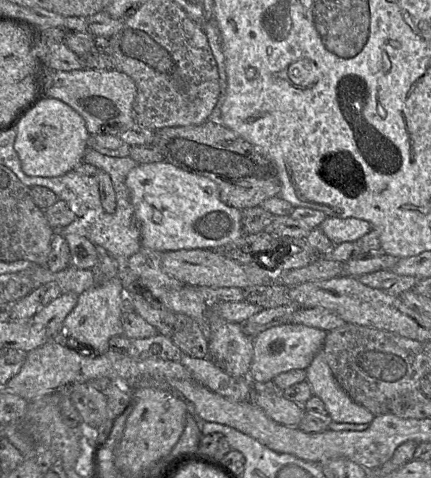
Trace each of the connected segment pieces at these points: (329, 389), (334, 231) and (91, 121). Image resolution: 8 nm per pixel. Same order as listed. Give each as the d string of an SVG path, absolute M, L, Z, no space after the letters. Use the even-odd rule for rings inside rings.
M323 349L315 356L306 371L307 382L313 395L324 402L333 422L371 424L375 416L352 401L340 387L324 358Z
M327 217L318 227L336 246L344 242L356 242L372 230L372 225L356 218Z
M45 64L41 76L47 97L56 98L73 108L85 121L87 131L92 134L118 136L136 123L133 103L137 94L134 80L127 74L111 70L82 68L72 71L50 69Z

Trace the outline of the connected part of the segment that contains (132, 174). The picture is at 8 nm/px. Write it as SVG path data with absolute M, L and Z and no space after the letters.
M164 160L156 163L138 164L129 171L126 186L140 224L142 247L159 252L182 249L220 249L244 235L241 211L225 204L220 199L218 185L208 177L185 171Z

